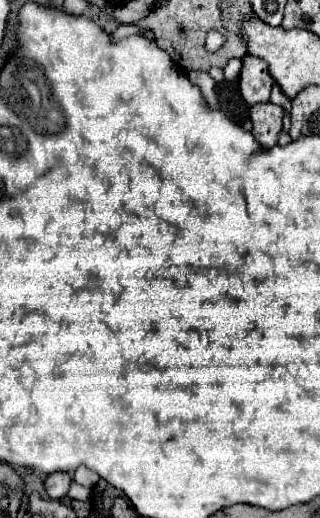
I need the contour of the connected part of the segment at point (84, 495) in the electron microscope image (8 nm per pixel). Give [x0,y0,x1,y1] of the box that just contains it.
[68,483,90,501]

